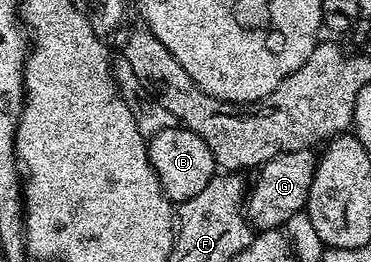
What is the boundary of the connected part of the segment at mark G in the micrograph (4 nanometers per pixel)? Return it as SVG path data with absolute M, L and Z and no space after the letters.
M309 148L295 152L281 152L267 164L257 169L258 181L249 189L245 210L255 229L281 229L297 212L305 209L308 194L312 190L312 180L316 174L318 156Z

